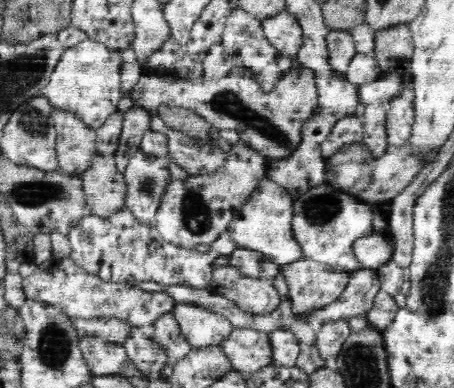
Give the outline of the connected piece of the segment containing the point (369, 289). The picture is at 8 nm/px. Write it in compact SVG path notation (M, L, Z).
M361 269L350 276L351 280L340 300L327 309L312 314L312 318L308 320L316 330L328 320L348 320L351 316L367 313L372 308L374 297L381 288L376 270Z

